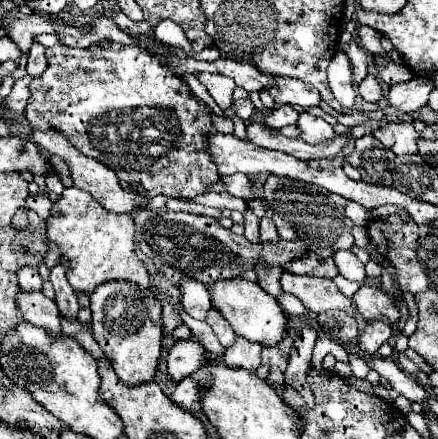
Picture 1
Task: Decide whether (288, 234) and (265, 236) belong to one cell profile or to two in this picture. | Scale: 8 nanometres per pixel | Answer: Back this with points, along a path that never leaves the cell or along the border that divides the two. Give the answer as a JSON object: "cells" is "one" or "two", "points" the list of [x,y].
{"cells":"two","points":[[271,218],[274,221],[274,224],[276,225],[278,234],[280,235],[281,239]]}

